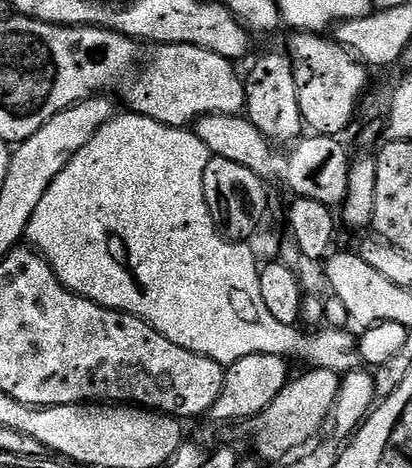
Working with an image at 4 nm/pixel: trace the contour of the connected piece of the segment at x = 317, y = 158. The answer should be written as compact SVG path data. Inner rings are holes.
M205 114L193 123L192 129L196 136L200 136L200 140L204 140L213 157L233 160L269 183L283 182L291 190L291 195L316 200L331 208L341 207L346 198L352 158L346 155L337 137L311 133L297 139L285 154L282 151L285 149L264 137L250 119L242 114Z

